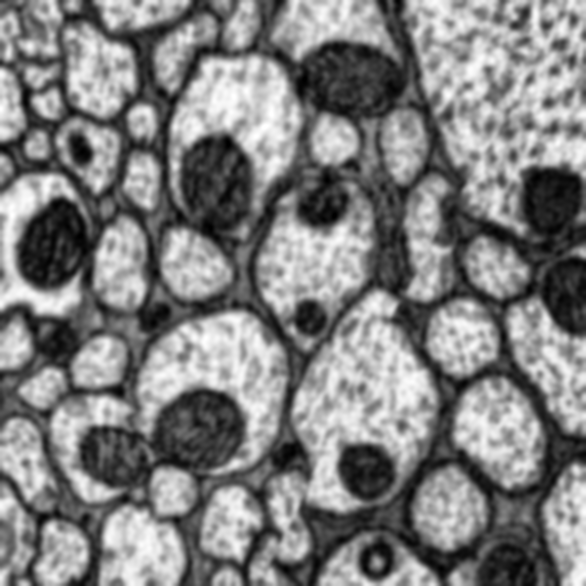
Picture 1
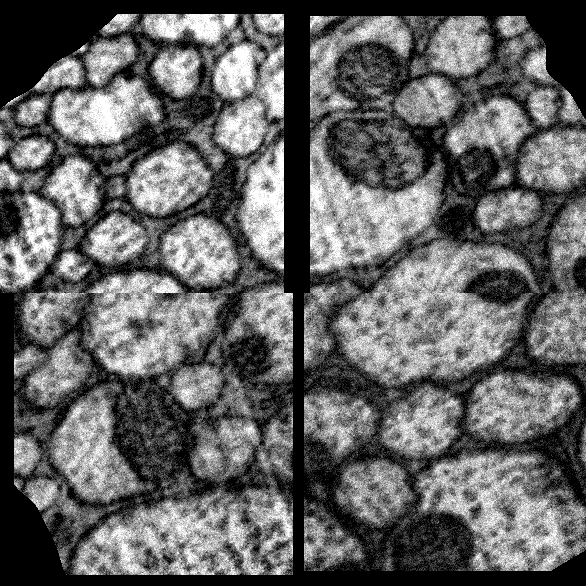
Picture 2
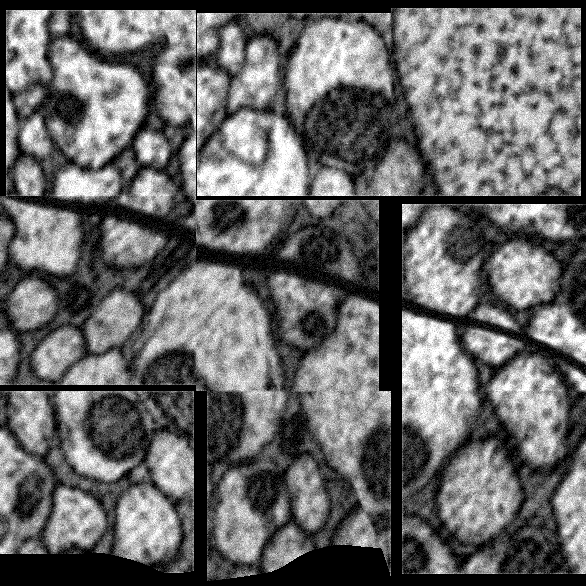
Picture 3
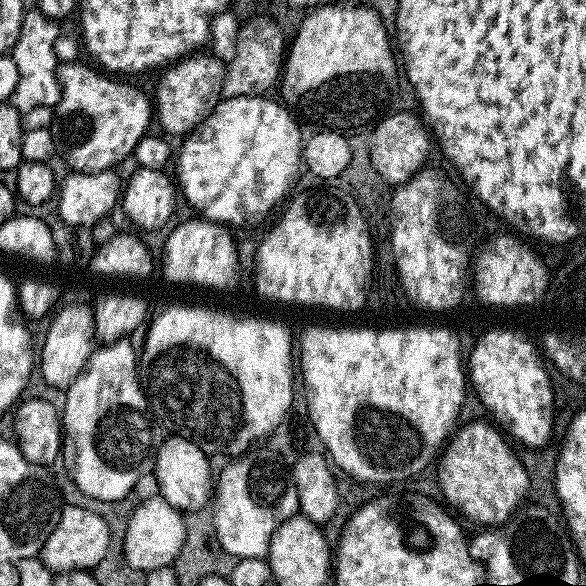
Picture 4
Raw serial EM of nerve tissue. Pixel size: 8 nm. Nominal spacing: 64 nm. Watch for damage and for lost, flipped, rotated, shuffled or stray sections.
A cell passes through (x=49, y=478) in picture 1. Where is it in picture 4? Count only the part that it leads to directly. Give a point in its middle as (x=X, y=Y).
(x=36, y=428)

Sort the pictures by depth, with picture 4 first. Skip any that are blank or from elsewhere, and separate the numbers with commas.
4, 2, 3, 1

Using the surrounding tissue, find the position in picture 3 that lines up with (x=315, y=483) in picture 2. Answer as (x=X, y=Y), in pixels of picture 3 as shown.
(x=488, y=232)

